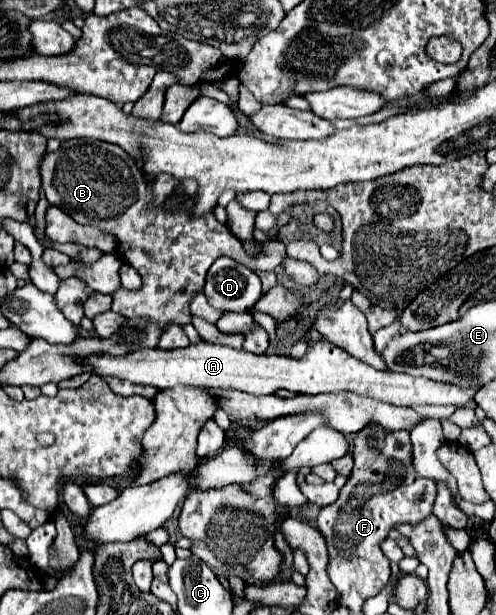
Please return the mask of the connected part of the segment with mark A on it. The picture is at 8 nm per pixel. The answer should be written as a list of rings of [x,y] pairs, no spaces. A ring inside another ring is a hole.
[[[201,341],[177,351],[163,349],[139,349],[127,357],[91,357],[95,375],[111,375],[127,379],[131,383],[155,385],[159,389],[191,385],[207,389],[235,389],[251,395],[273,395],[279,389],[287,389],[301,395],[319,395],[319,393],[339,393],[351,391],[355,395],[373,397],[377,401],[395,405],[395,407],[413,407],[413,405],[459,405],[463,407],[469,399],[475,397],[479,387],[457,387],[451,383],[431,381],[425,377],[411,377],[393,371],[377,371],[371,365],[351,357],[343,349],[331,345],[329,341],[319,341],[315,347],[309,347],[301,359],[283,357],[283,355],[253,355],[237,351],[227,345]]]

